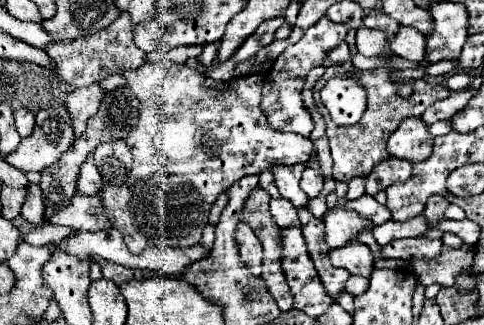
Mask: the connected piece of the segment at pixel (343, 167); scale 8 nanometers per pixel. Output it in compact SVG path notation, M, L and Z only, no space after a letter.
M390 63L378 67L378 69L372 69L372 71L360 71L360 83L366 87L366 91L370 91L368 95L368 109L366 113L362 115L360 123L356 125L350 125L350 127L340 127L340 125L334 125L334 121L330 119L328 111L322 107L320 103L320 89L324 87L326 79L330 73L326 73L322 79L318 79L318 83L314 85L312 89L312 97L314 97L314 105L316 109L322 113L324 121L326 121L326 135L328 135L328 141L330 141L330 151L332 151L332 159L334 159L334 179L336 181L342 181L342 183L348 183L350 179L354 177L366 177L374 165L378 165L380 161L388 159L388 151L386 151L386 141L388 137L398 129L398 125L408 119L408 117L418 117L424 113L426 107L430 107L436 101L440 99L446 99L452 91L446 89L444 85L430 85L426 83L424 79L420 81L410 81L416 91L410 99L400 99L396 95L396 89L398 89L398 83L400 81L392 81L390 79L390 73L396 71Z

